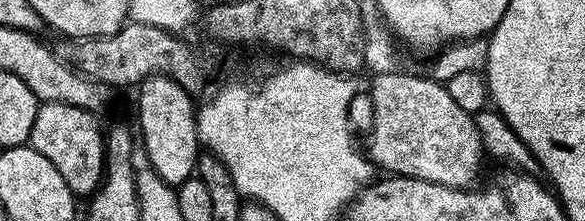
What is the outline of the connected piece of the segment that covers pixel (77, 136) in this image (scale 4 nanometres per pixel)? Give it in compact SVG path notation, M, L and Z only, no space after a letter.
M41 103L37 108L35 125L31 125L28 146L33 147L55 169L59 169L59 177L67 181L67 185L73 190L74 196L89 197L101 186L101 180L105 175L105 141L106 132L101 131L97 124L98 116L91 111L84 111L75 105L63 105L62 103Z

